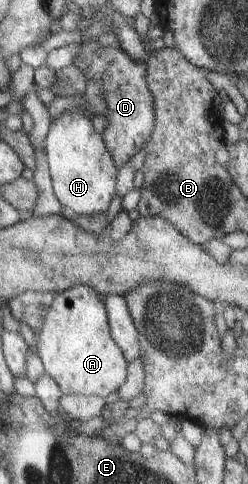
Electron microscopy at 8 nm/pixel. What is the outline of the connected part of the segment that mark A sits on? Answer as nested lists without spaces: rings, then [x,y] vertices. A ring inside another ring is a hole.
[[[73,285],[54,295],[35,347],[43,374],[53,379],[63,395],[105,397],[125,382],[127,361],[111,340],[101,296],[87,285]]]

